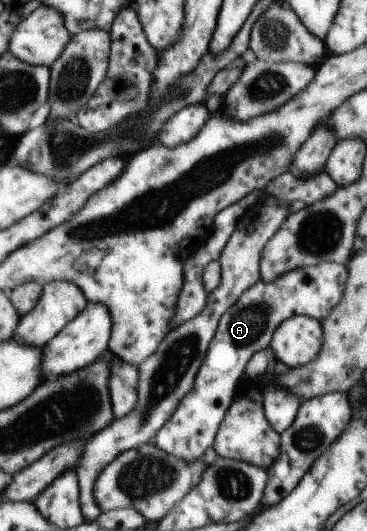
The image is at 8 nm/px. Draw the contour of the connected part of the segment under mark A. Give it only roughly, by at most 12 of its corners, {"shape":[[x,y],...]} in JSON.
{"shape":[[346,264],[249,287],[219,320],[153,443],[208,456],[251,356],[289,317],[320,322]]}

